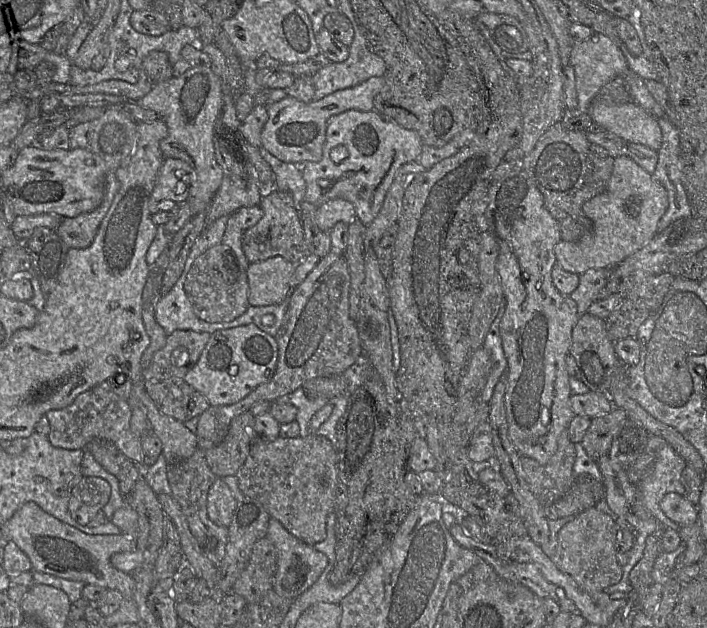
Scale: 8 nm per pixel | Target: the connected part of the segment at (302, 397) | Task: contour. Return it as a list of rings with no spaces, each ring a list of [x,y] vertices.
[[[302,387],[296,389],[292,393],[278,398],[272,403],[292,404],[297,408],[296,421],[299,424],[299,437],[308,436],[313,433],[311,429],[311,418],[323,406],[333,401],[327,398],[312,399],[307,397]]]

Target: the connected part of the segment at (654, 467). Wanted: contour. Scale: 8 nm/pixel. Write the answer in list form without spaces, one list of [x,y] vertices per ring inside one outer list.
[[[649,435],[644,451],[638,456],[628,470],[631,482],[635,485],[639,494],[637,504],[632,505],[632,512],[639,517],[639,531],[632,548],[625,553],[627,562],[622,566],[623,574],[621,580],[604,589],[607,594],[614,592],[628,593],[630,589],[629,574],[637,562],[641,559],[649,535],[661,531],[662,529],[673,529],[678,532],[680,526],[671,521],[662,511],[660,502],[662,497],[669,492],[683,495],[685,487],[681,481],[681,474],[687,462],[661,437]]]

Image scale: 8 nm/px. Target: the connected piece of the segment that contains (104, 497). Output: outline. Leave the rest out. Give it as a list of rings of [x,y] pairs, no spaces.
[[[83,476],[72,488],[68,502],[68,511],[71,517],[81,525],[88,525],[96,513],[102,510],[111,494],[109,483],[100,477]]]

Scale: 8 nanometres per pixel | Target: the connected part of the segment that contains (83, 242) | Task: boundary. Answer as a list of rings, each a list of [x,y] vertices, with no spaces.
[[[109,171],[106,175],[104,197],[101,204],[91,212],[82,213],[73,218],[63,217],[61,219],[56,233],[69,249],[83,249],[92,244],[119,186],[115,171]]]

